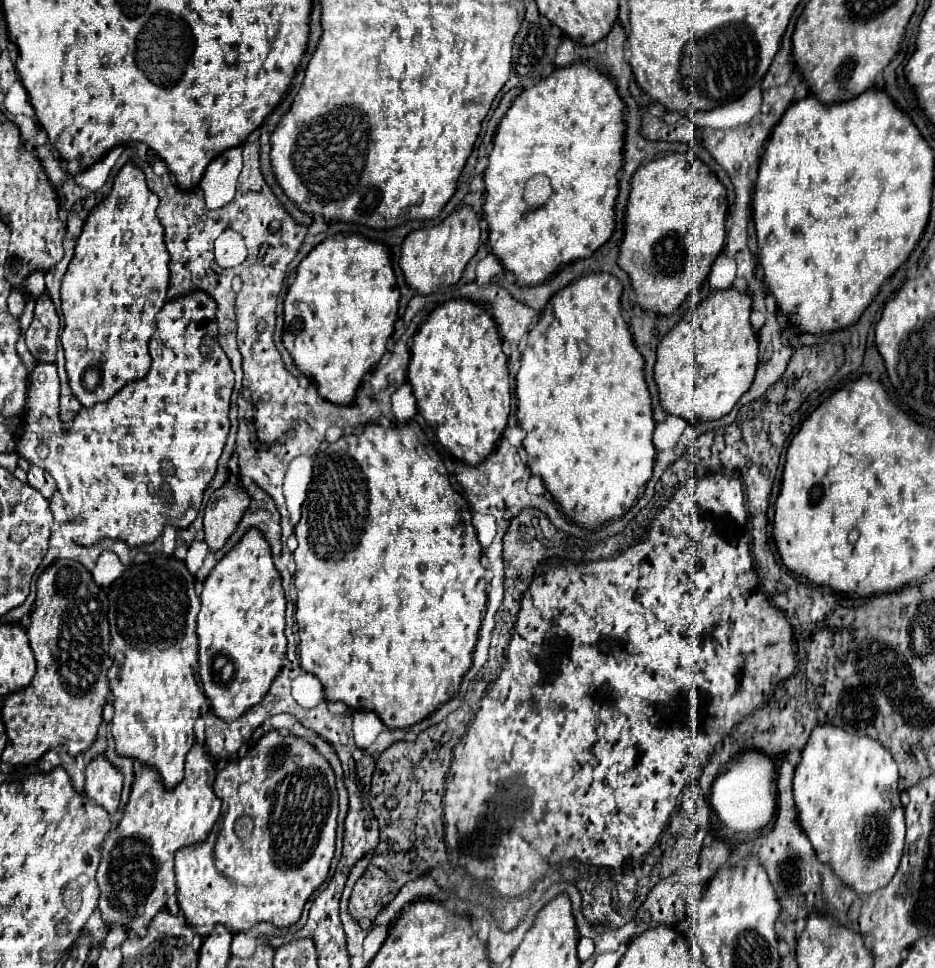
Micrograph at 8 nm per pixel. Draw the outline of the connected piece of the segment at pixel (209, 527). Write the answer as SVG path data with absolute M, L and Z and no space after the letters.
M226 483L222 489L218 489L204 513L204 541L210 551L220 551L228 537L238 527L238 521L242 519L246 505L248 505L246 493L242 493L240 483Z

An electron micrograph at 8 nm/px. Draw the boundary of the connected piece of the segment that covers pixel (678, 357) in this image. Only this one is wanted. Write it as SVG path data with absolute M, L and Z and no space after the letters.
M736 289L718 291L704 299L694 311L686 313L682 321L668 331L668 335L660 341L656 349L658 357L654 365L658 399L668 415L682 417L690 425L694 425L700 421L716 421L734 409L738 399L750 389L758 363L758 335L752 331L750 313L752 297L748 293L740 293Z

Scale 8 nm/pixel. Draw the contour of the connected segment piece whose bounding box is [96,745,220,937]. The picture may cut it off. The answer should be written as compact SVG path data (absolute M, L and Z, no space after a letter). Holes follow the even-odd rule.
M194 745L186 757L186 777L176 789L166 791L158 781L158 773L148 767L134 781L122 819L100 845L102 857L96 873L100 887L98 909L108 929L118 925L144 937L156 913L166 909L168 897L176 893L174 853L182 847L204 843L220 817L220 799L212 791L214 777L212 757L204 747ZM122 855L132 863L122 863Z

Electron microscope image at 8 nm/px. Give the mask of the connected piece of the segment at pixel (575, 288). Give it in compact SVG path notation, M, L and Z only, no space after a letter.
M592 273L586 275L582 279L578 279L576 283L570 283L568 287L564 287L562 291L558 291L552 299L550 305L546 305L544 313L540 315L536 327L528 333L528 347L520 359L520 371L516 373L516 401L518 401L518 425L524 429L526 437L522 441L522 447L528 455L528 469L532 475L538 475L546 487L546 491L554 497L554 501L560 505L562 513L566 515L566 519L570 523L576 523L588 531L594 531L598 527L602 527L604 523L612 521L612 519L620 519L622 515L628 513L628 509L634 505L634 501L638 499L640 487L644 487L650 477L652 477L652 467L654 467L654 457L656 457L656 449L652 443L652 431L654 431L654 419L652 419L652 399L644 381L644 359L638 353L632 333L626 325L626 321L622 319L622 311L620 311L620 281L616 277L612 277L610 273Z

